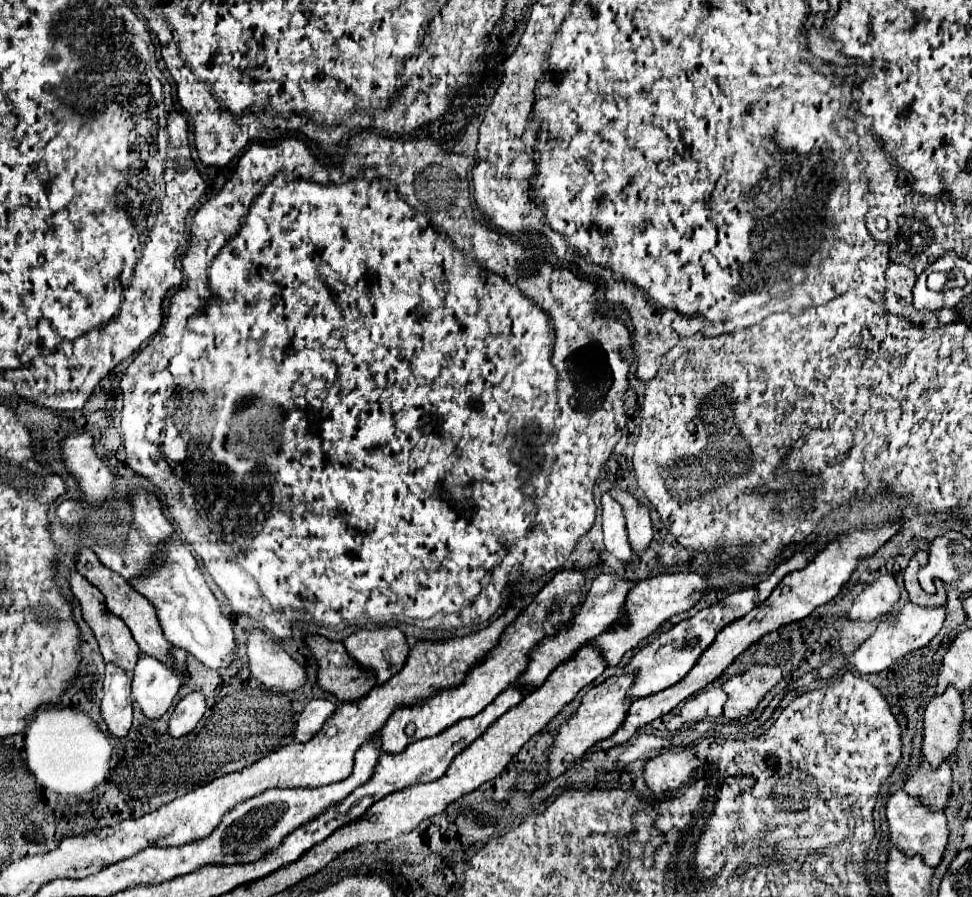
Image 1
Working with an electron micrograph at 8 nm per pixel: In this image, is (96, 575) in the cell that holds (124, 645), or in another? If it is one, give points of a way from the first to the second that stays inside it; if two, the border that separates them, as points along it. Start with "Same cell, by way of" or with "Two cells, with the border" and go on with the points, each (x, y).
Two cells, with the border (75, 571), (84, 576), (92, 586), (95, 586), (104, 595), (108, 612), (125, 622), (141, 651)

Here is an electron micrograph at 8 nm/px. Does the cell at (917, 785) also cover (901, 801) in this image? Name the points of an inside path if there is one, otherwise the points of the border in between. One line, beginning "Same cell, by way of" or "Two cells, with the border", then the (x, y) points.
Two cells, with the border (903, 787), (908, 794), (919, 796), (927, 802), (927, 805), (932, 806), (936, 810), (943, 811)

